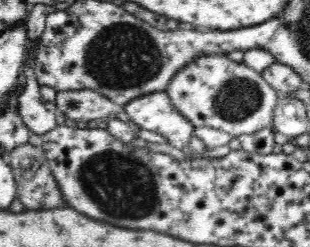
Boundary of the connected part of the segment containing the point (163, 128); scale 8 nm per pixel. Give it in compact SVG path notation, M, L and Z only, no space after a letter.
M165 91L134 98L121 107L137 128L165 136L178 149L188 146L193 136L194 126L179 113Z

